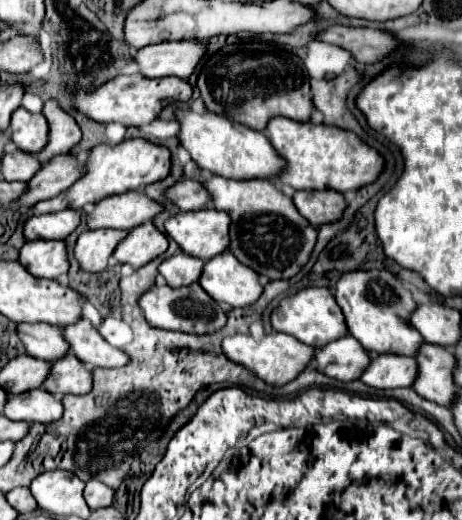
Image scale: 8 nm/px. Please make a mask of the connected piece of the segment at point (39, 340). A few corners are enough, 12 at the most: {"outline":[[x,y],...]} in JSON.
{"outline":[[44,322],[18,324],[18,338],[32,358],[68,352],[62,328]]}

